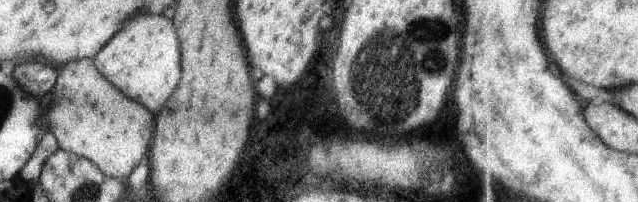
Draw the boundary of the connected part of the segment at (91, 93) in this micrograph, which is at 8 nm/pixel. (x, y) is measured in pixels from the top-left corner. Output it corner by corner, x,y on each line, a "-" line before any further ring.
92,59
67,63
51,94
47,130
48,136
57,140
58,148
91,160
105,176
126,180
149,152
153,136
151,112
101,76

